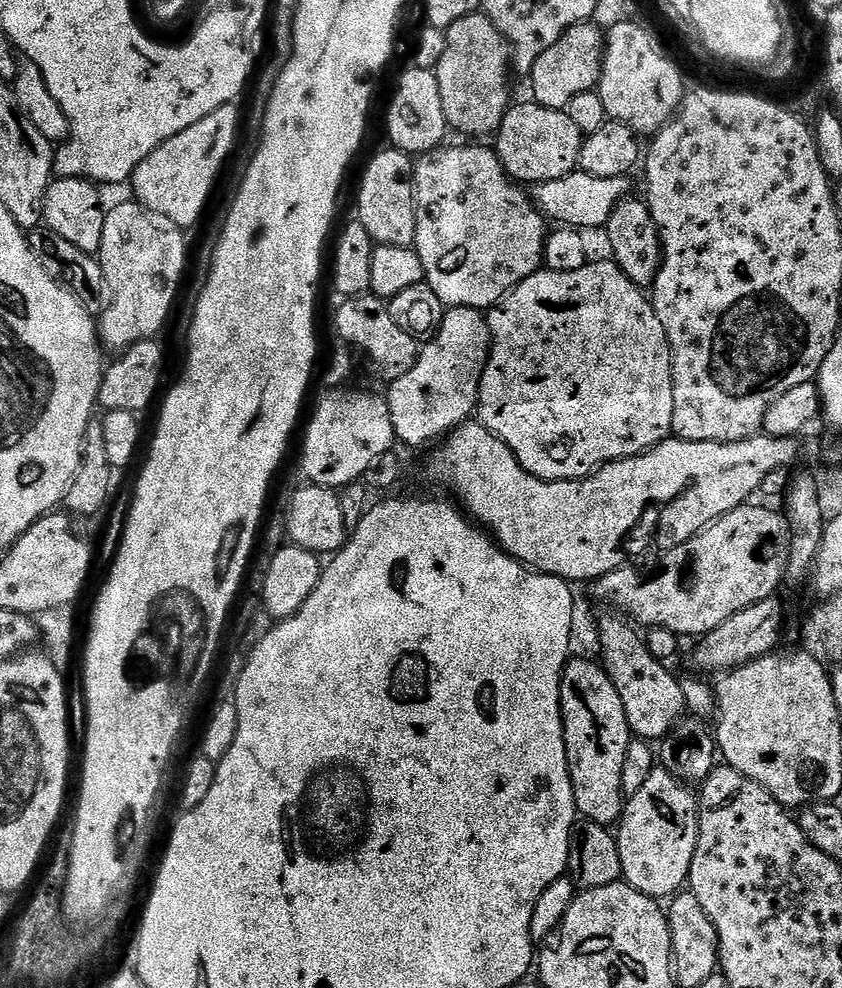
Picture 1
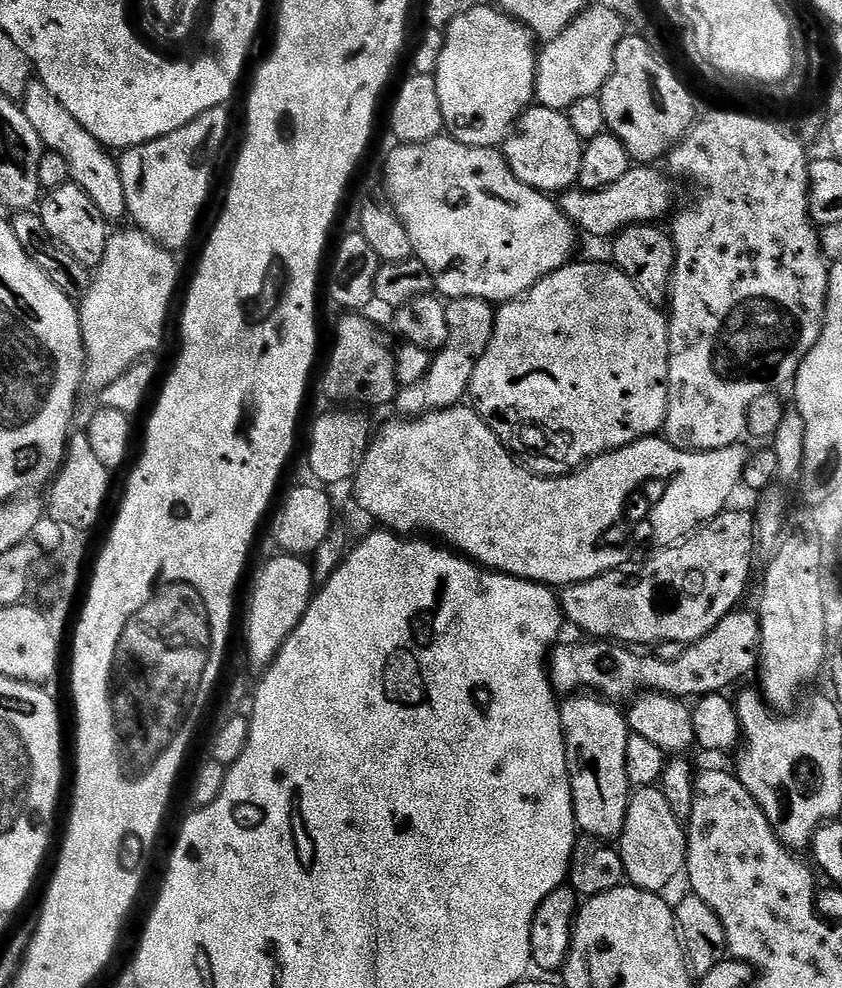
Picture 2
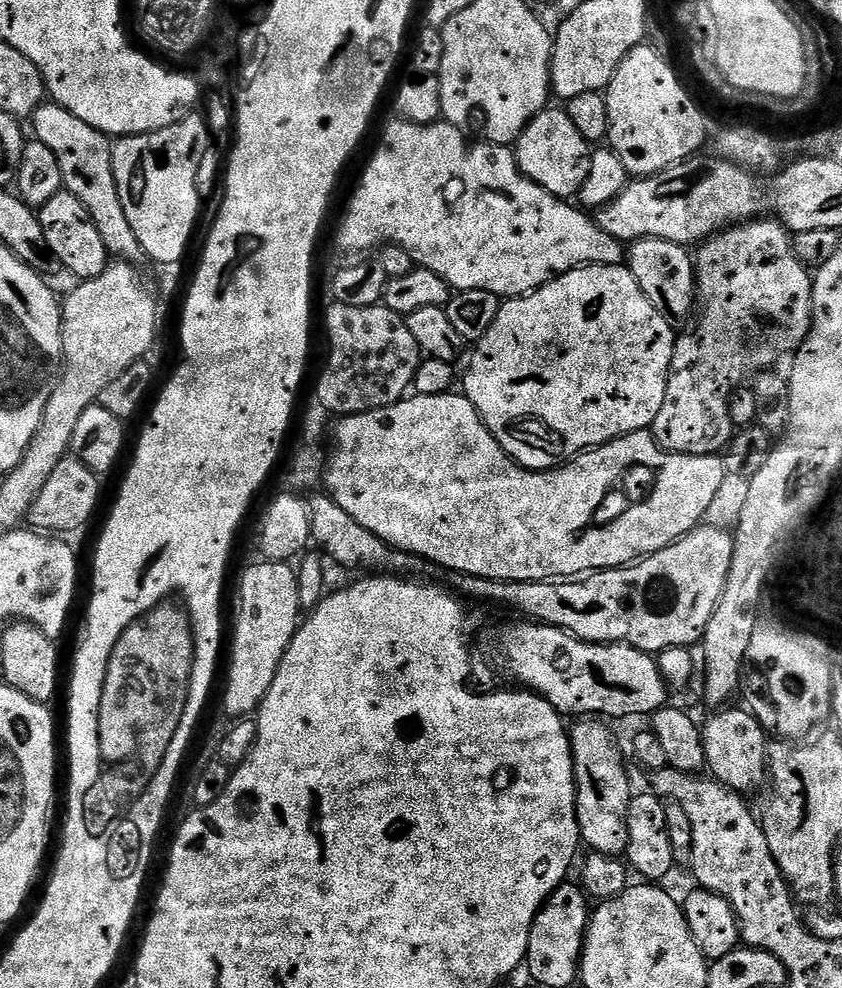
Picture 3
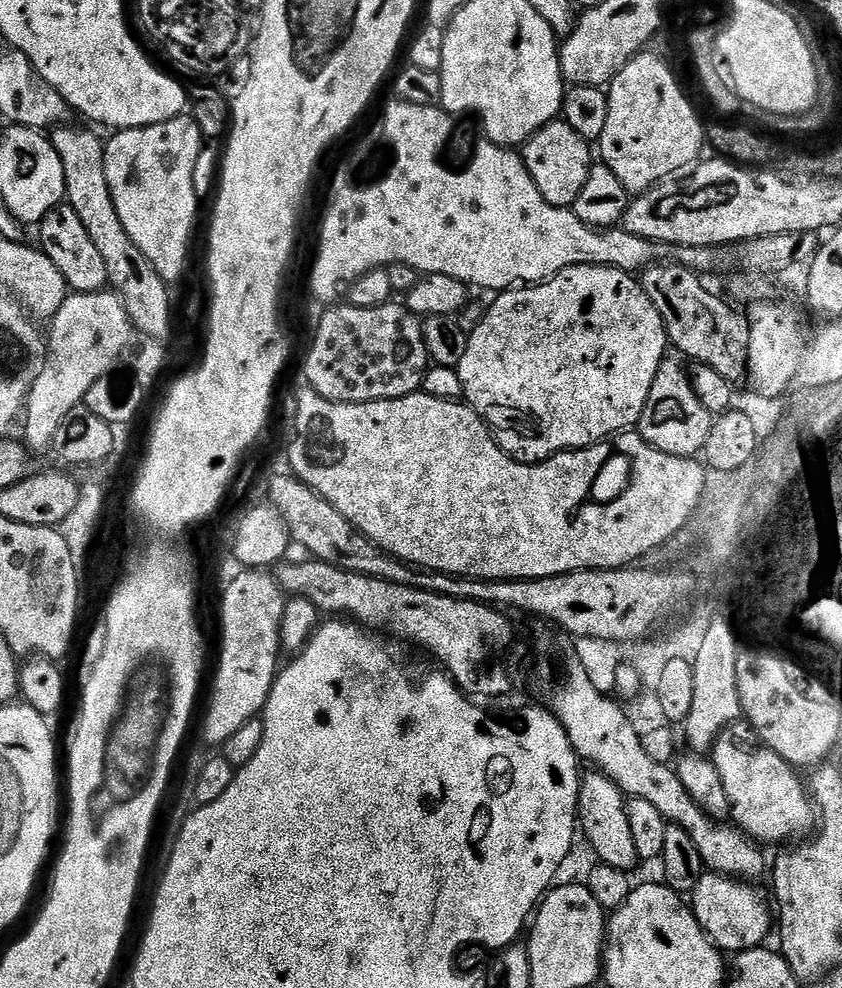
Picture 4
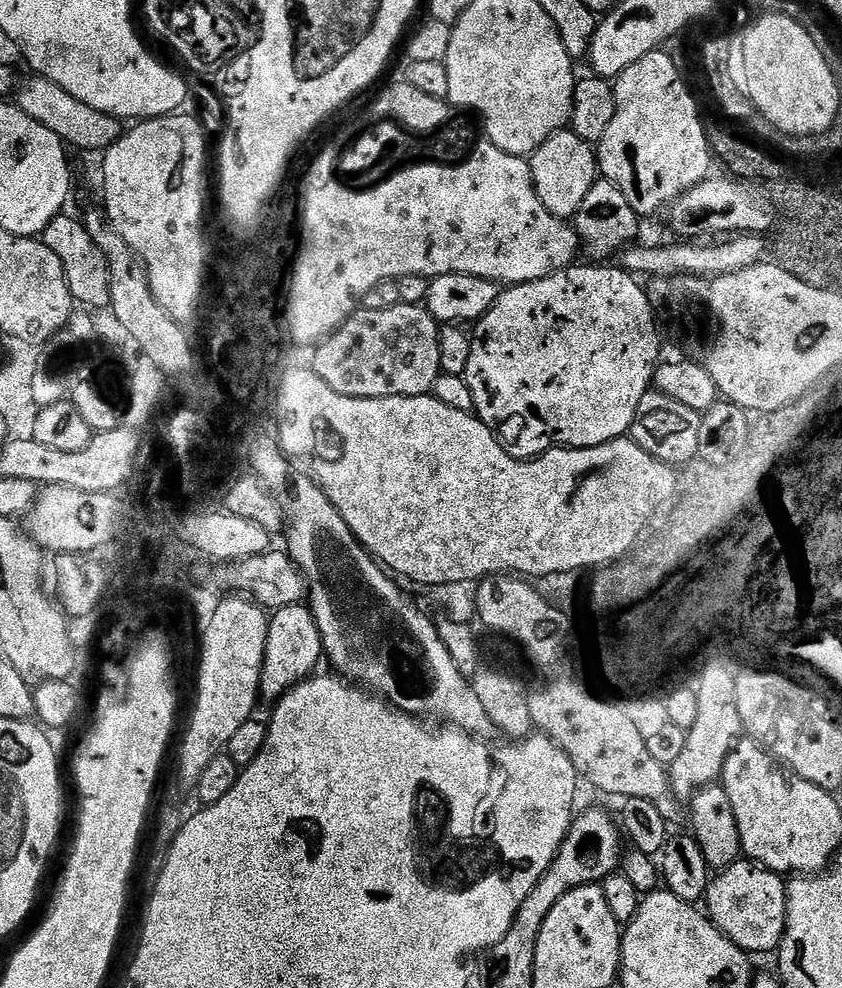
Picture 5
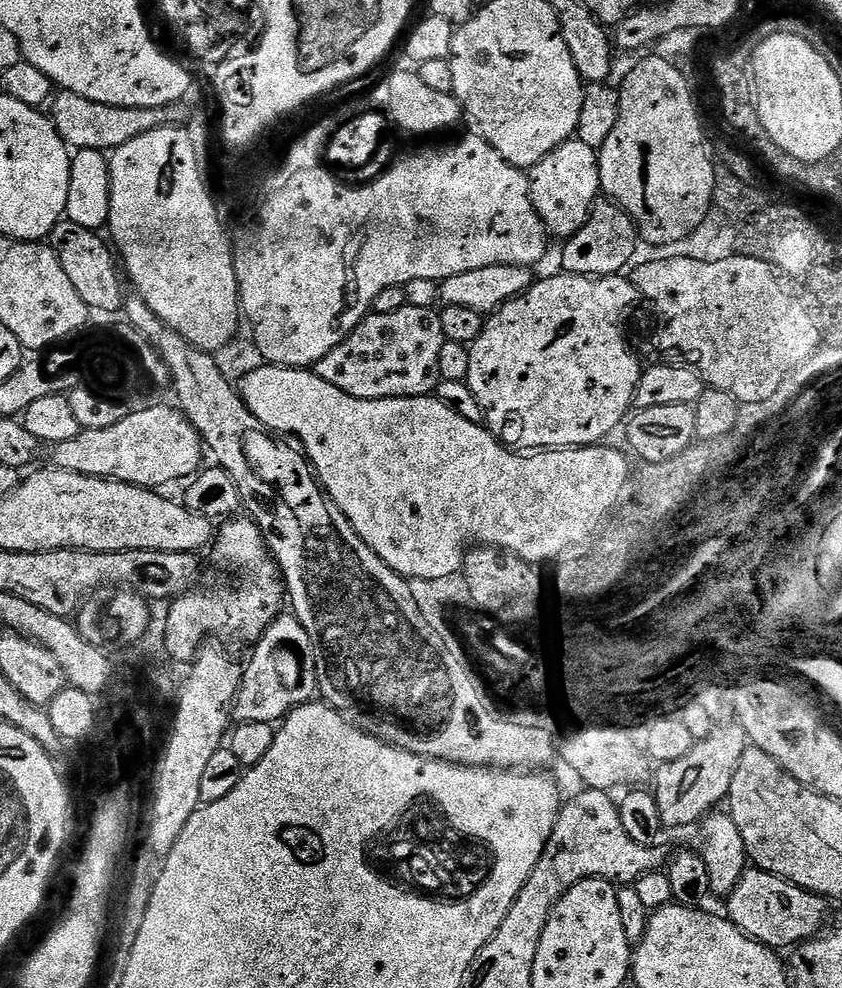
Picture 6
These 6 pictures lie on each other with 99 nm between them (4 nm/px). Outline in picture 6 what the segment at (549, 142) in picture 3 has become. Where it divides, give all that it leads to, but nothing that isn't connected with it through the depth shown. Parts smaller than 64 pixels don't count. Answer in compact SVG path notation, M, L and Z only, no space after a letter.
M575 138L567 140L562 142L562 146L550 150L550 154L542 158L542 162L530 169L527 177L532 205L549 237L567 238L578 234L578 230L586 226L592 208L602 192L597 149L586 146L586 142Z

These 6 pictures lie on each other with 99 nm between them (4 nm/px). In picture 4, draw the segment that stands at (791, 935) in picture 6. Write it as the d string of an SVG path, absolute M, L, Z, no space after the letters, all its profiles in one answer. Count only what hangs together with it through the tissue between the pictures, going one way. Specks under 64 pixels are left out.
M705 871L704 877L698 882L698 886L694 886L694 890L690 894L690 903L692 912L698 918L698 922L702 926L702 930L712 940L712 943L720 949L724 954L735 954L737 952L745 952L751 948L761 947L765 943L764 940L768 936L768 931L774 928L774 912L768 904L755 892L751 883L743 880L735 879L731 876L720 876L717 872Z

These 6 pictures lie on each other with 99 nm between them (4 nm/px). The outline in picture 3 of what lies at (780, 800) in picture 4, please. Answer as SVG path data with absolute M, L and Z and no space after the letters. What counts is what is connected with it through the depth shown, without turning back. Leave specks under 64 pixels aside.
M725 707L723 710L716 710L708 721L703 721L702 731L704 734L704 754L707 760L707 771L711 773L720 783L725 784L727 788L732 788L735 792L748 794L751 788L756 788L765 783L766 773L768 771L768 749L769 733L765 732L764 727L756 721L756 717L743 707L732 708Z

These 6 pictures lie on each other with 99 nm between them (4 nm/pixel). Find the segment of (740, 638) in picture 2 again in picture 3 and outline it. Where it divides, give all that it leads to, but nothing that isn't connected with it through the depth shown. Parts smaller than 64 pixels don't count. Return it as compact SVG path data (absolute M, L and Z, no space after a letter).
M520 622L524 624L504 624L500 628L500 632L488 632L484 636L484 652L488 655L488 660L496 668L501 668L510 679L513 685L519 686L521 689L535 692L537 696L541 696L546 702L550 702L550 706L554 706L554 710L559 712L565 718L609 718L613 716L616 722L621 722L628 716L638 715L641 718L651 717L653 712L665 707L669 703L668 694L670 687L663 680L662 674L659 672L657 657L650 652L643 652L629 644L591 644L585 640L579 640L577 636L572 636L566 630L555 628L549 624L541 624L539 622Z

